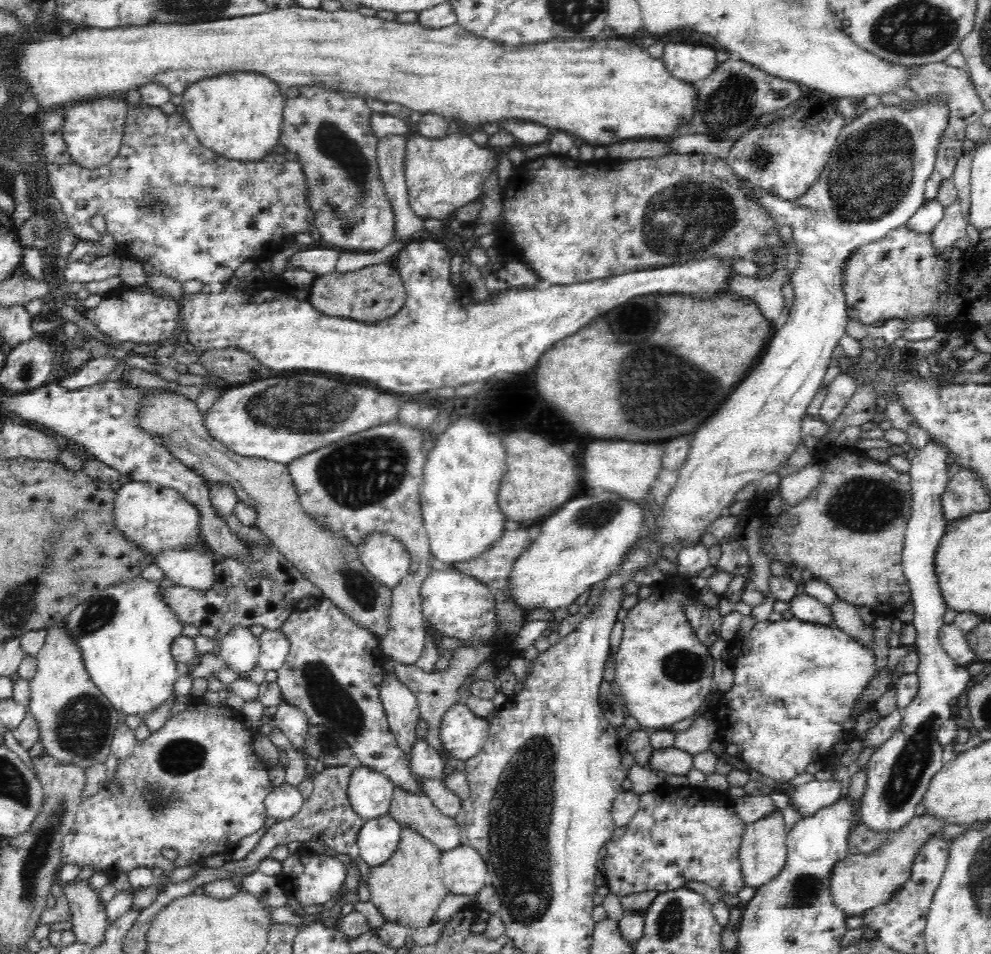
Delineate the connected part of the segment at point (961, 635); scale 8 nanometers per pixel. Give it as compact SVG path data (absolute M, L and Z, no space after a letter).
M954 623L945 624L938 631L938 640L946 654L960 667L967 667L975 661L973 650L965 640L966 633Z

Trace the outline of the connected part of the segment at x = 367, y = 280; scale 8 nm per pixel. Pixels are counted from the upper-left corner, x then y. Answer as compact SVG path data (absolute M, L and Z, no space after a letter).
M393 262L370 265L355 272L330 272L318 276L308 288L312 307L327 316L342 317L364 323L383 321L404 307L406 290Z

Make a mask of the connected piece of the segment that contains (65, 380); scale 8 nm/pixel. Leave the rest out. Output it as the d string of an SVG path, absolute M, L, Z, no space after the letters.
M102 356L100 358L91 358L86 364L80 366L74 374L70 376L63 375L54 379L58 385L67 389L81 389L97 384L100 380L106 380L106 377L114 370L117 359Z

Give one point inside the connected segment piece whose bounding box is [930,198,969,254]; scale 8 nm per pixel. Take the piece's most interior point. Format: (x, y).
(952, 227)

